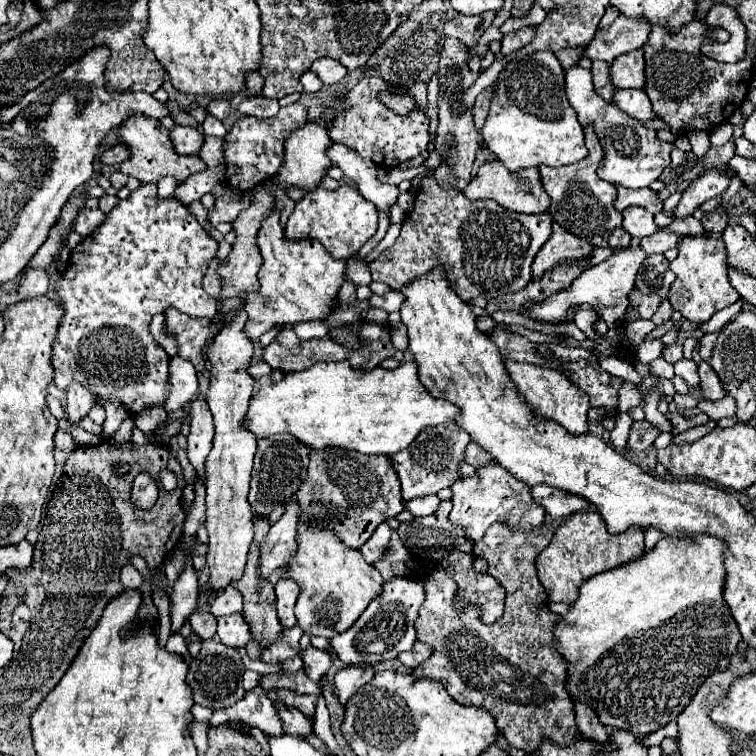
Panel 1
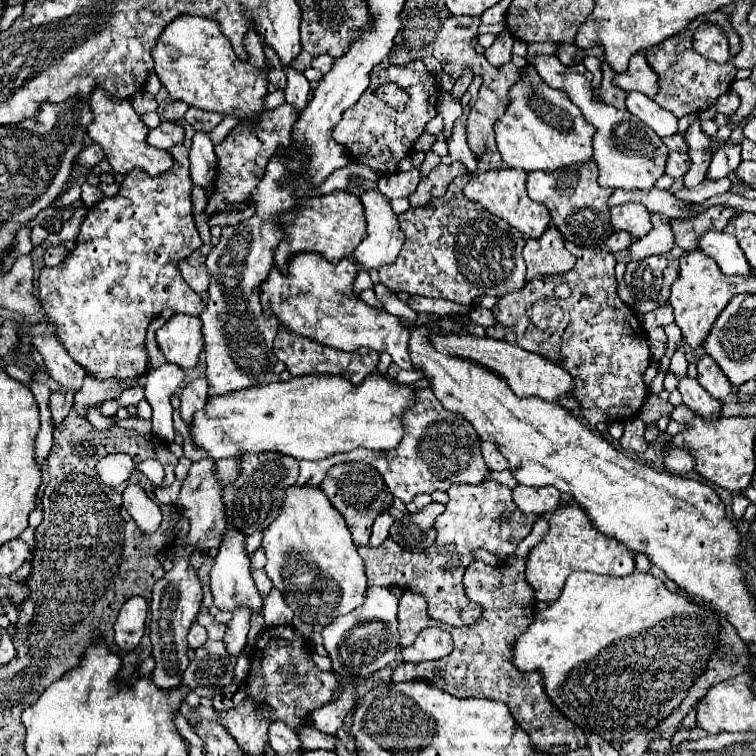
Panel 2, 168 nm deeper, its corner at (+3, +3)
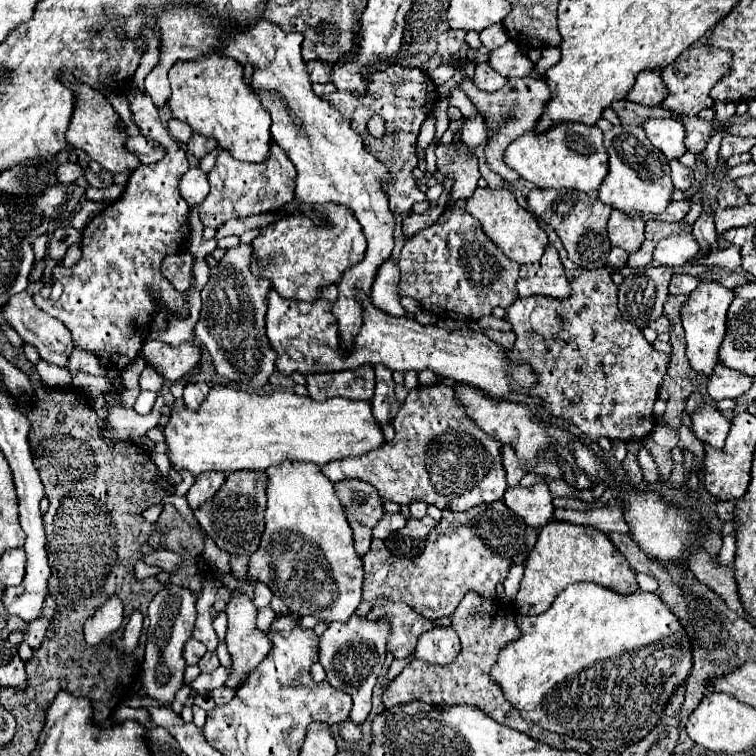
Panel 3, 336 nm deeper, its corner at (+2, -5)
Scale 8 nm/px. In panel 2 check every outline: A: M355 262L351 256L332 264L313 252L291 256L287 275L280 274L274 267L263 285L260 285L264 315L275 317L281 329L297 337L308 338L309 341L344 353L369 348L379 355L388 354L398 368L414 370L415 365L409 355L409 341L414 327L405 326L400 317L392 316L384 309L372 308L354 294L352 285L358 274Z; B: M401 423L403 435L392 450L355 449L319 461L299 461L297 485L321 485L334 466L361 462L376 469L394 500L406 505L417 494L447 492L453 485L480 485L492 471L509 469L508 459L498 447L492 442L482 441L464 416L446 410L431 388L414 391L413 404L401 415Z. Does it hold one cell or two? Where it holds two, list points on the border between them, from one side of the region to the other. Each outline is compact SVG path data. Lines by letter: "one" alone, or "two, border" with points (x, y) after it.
A: one
B: two, border (482, 441), (480, 449), (483, 460), (493, 470)

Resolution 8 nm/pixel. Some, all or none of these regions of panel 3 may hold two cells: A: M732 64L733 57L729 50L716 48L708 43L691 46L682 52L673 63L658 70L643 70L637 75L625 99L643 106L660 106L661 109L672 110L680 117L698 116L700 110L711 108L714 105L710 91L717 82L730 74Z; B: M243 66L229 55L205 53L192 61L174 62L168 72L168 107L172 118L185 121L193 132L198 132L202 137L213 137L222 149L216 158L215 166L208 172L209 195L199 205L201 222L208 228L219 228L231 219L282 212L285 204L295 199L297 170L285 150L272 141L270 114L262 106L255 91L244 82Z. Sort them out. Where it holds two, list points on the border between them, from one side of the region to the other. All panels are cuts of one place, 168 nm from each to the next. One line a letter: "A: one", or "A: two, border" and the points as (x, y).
A: two, border (658, 70), (658, 74), (667, 90), (660, 105)
B: two, border (272, 141), (269, 145), (268, 156), (258, 162), (237, 160), (225, 149), (222, 149)

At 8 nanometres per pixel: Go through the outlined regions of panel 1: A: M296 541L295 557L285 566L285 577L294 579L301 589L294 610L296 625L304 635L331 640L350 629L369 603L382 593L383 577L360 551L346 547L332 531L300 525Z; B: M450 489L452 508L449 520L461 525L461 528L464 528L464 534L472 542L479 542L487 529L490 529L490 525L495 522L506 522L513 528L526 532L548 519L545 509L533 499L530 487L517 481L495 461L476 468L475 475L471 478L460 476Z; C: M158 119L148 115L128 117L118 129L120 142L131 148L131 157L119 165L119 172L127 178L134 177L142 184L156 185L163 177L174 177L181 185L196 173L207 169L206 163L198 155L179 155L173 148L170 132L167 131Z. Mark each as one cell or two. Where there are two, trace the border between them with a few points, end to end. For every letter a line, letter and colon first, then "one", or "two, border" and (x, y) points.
A: one
B: one
C: one

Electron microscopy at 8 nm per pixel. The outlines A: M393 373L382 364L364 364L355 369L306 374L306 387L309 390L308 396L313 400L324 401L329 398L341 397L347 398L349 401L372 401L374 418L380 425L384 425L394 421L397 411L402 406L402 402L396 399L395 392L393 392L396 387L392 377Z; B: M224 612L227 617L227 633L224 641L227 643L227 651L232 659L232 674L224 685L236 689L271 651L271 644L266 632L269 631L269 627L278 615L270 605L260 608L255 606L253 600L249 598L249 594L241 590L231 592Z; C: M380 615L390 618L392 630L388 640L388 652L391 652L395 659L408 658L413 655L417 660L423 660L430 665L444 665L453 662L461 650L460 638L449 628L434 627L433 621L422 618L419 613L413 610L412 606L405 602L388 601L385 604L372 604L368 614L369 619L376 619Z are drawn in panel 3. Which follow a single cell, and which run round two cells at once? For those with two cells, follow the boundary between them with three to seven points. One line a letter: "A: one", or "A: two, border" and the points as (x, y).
A: two, border (374, 365), (375, 383), (372, 400)
B: two, border (259, 608), (256, 615), (256, 626), (265, 633)
C: two, border (433, 626), (418, 637), (412, 654)

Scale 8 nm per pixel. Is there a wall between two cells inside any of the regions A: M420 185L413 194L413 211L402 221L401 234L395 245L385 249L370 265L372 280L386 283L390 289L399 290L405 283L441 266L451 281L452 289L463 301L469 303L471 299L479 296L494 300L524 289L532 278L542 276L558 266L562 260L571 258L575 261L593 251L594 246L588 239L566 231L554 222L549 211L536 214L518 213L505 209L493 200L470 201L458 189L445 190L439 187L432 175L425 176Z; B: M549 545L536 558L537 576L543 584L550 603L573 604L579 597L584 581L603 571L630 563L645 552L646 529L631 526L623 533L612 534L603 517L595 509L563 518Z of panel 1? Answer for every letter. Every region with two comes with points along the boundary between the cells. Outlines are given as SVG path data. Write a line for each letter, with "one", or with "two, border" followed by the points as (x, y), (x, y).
A: two, border (553, 221), (550, 237), (534, 256), (531, 265), (532, 277)
B: one

